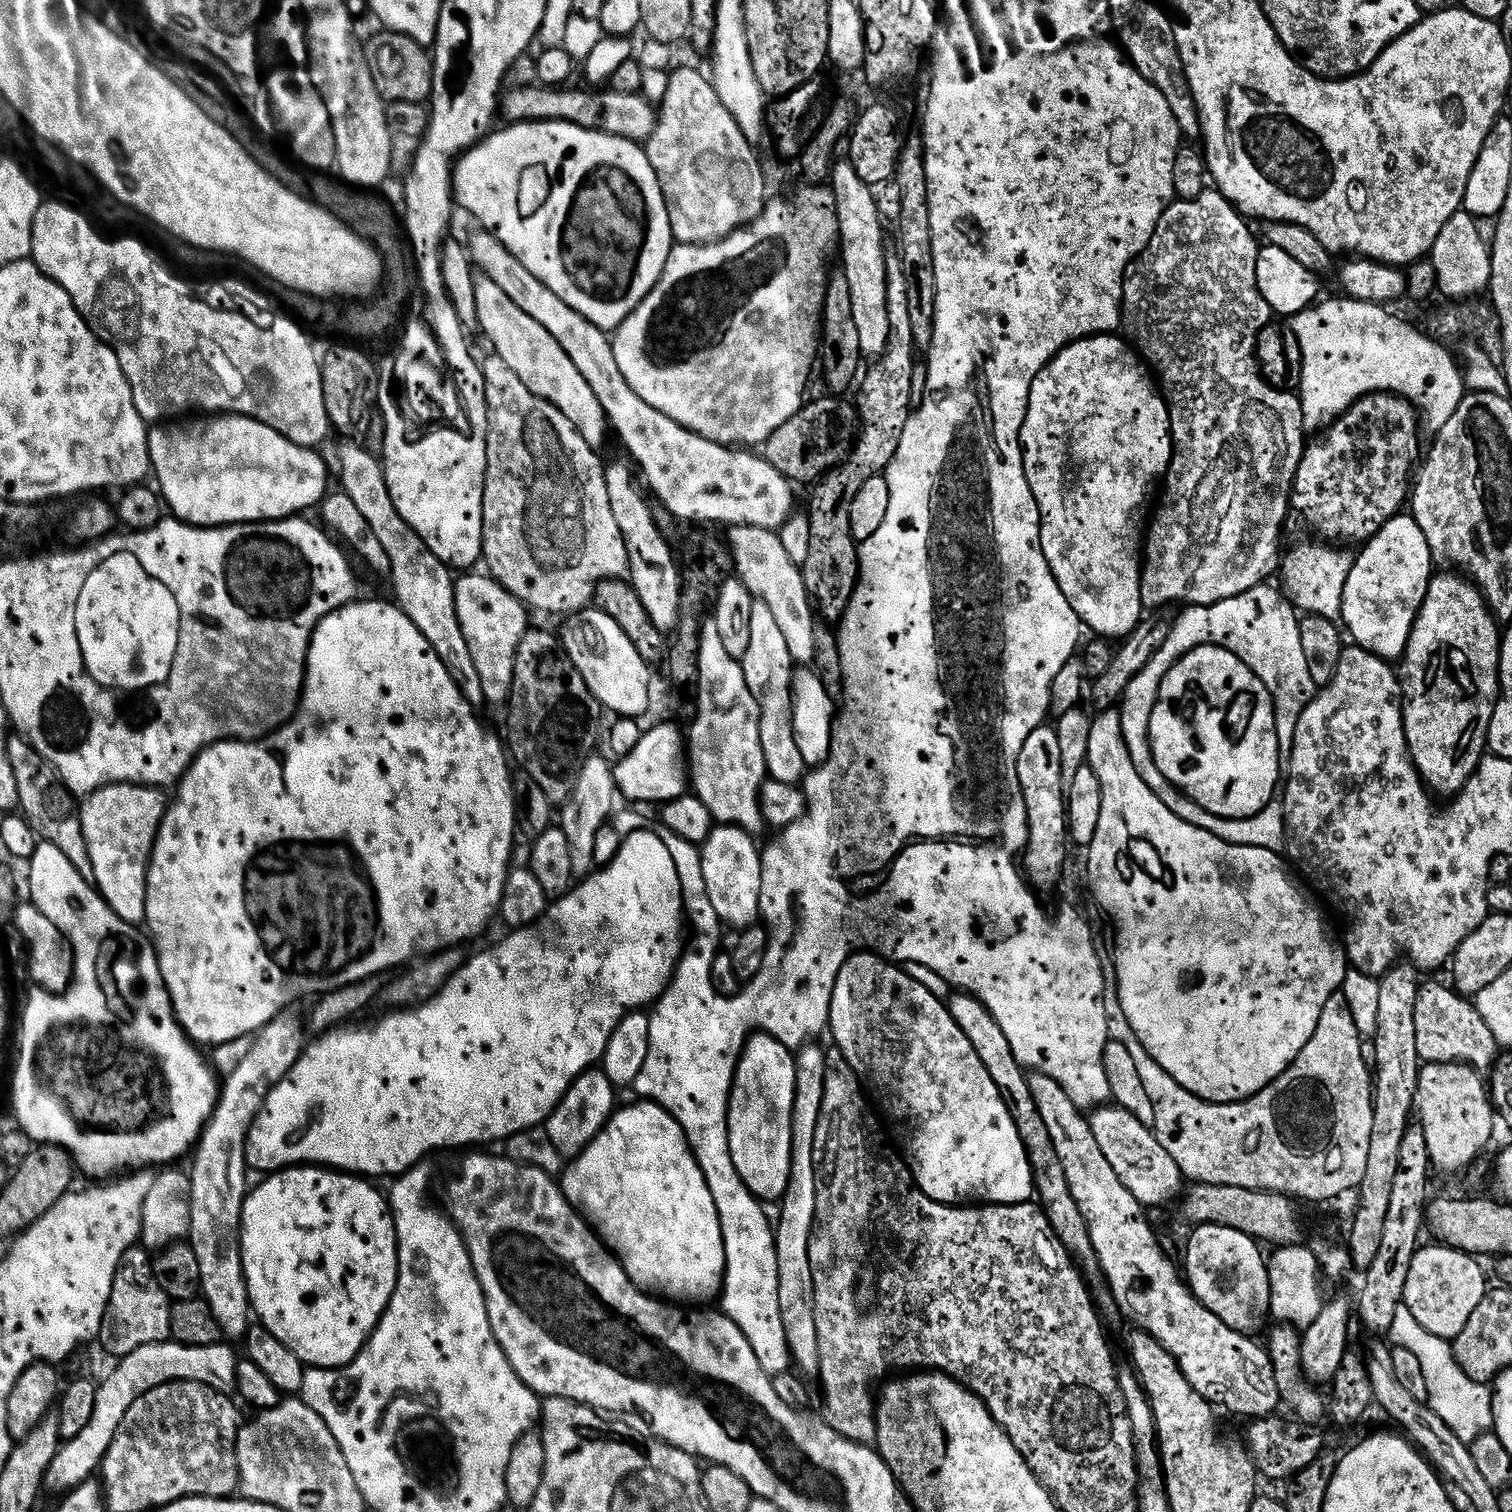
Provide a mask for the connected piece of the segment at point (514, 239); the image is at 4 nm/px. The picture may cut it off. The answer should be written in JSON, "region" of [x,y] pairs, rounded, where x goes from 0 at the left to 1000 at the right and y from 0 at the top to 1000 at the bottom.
{"region":[[[373,79],[341,81],[336,84],[339,85],[333,85],[331,87],[326,87],[319,91],[317,95],[310,99],[302,106],[299,115],[301,134],[304,137],[305,135],[317,147],[315,149],[319,153],[329,157],[329,160],[332,160],[332,163],[335,163],[335,165],[337,165],[337,168],[340,168],[340,171],[343,171],[343,173],[345,173],[345,176],[348,176],[348,179],[351,179],[353,184],[356,184],[362,190],[366,192],[366,194],[369,194],[369,197],[372,197],[374,202],[382,205],[385,210],[388,210],[399,220],[404,220],[409,217],[411,213],[428,197],[430,192],[433,192],[433,189],[438,184],[439,177],[446,163],[443,152],[443,142],[440,139],[435,115],[433,115],[433,110],[430,110],[429,101],[420,93],[404,90],[393,85],[376,82]]]}

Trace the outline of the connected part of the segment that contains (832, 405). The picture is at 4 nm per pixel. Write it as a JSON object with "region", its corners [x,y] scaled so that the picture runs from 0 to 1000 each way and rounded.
{"region":[[[546,263],[532,267],[528,274],[516,282],[504,295],[505,304],[525,320],[539,319],[546,313],[557,308],[566,293],[569,284],[567,268],[564,265],[563,267],[562,265],[558,265],[561,263]]]}

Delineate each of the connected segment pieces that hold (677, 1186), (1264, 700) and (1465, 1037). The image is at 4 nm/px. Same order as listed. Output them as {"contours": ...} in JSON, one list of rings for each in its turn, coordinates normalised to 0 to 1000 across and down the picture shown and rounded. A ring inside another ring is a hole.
{"contours":[[[[420,729],[405,735],[399,747],[372,773],[370,786],[399,820],[399,825],[410,834],[421,852],[450,864],[468,863],[468,860],[473,857],[474,859],[479,853],[480,824],[478,821],[475,798],[472,798],[470,784],[467,784],[467,779],[447,739],[437,730]]],[[[798,426],[796,429],[791,429],[787,433],[782,435],[779,438],[771,446],[771,448],[767,452],[766,464],[762,470],[761,478],[760,491],[762,493],[763,503],[766,509],[771,513],[773,518],[780,522],[784,526],[792,531],[795,536],[800,536],[806,541],[812,542],[823,542],[829,538],[834,537],[837,532],[842,531],[843,525],[848,519],[848,501],[845,493],[845,483],[844,482],[844,468],[841,466],[841,460],[837,456],[837,454],[828,445],[827,440],[824,440],[816,433],[813,433],[810,429],[804,429]]],[[[942,649],[939,652],[938,665],[935,665],[935,679],[940,702],[942,704],[973,704],[977,708],[986,707],[991,700],[991,691],[985,679],[980,676],[980,671],[973,661],[956,651]]]]}

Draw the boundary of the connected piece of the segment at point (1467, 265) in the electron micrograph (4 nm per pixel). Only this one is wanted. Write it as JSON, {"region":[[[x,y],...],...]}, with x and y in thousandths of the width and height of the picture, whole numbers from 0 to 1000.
{"region":[[[963,140],[962,144],[954,149],[954,155],[951,155],[951,160],[948,160],[946,167],[948,179],[951,179],[952,195],[958,196],[960,200],[971,200],[968,198],[978,193],[983,194],[987,187],[987,165],[976,148],[978,148],[977,144],[972,140]]]}

